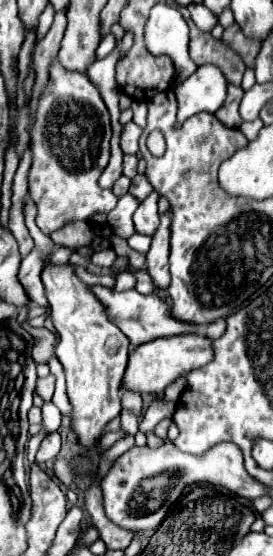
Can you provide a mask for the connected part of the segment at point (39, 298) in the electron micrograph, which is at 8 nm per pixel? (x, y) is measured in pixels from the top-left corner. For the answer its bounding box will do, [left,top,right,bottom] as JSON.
[18,249,48,309]

